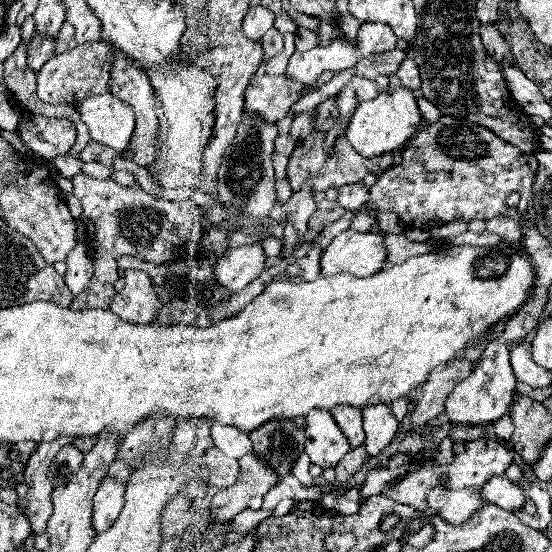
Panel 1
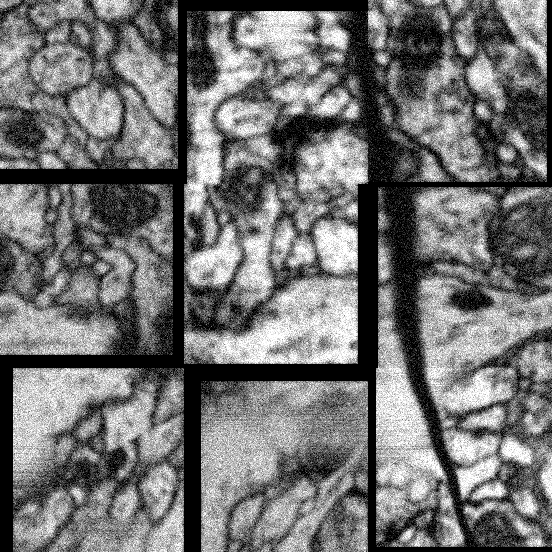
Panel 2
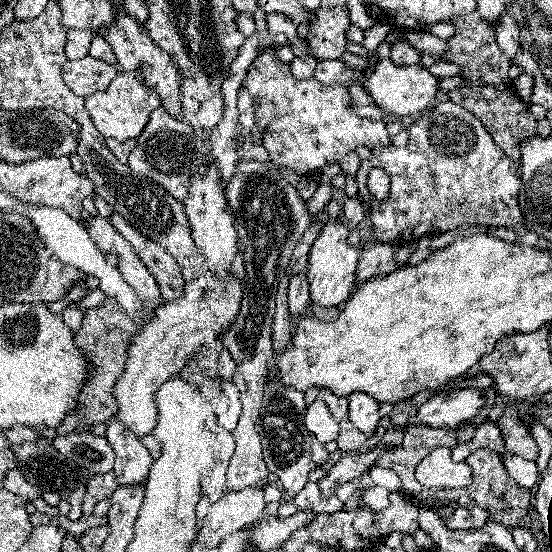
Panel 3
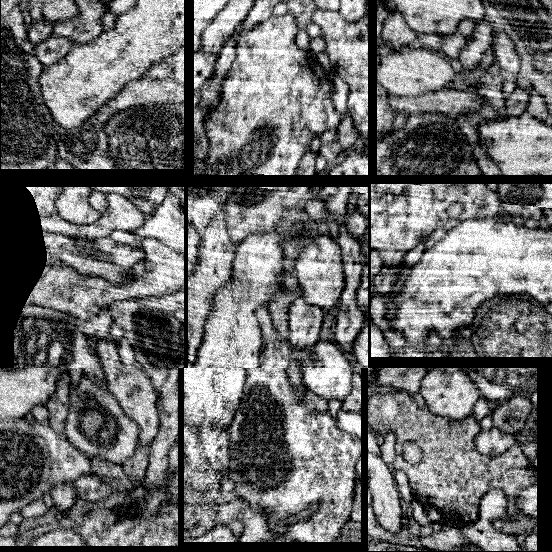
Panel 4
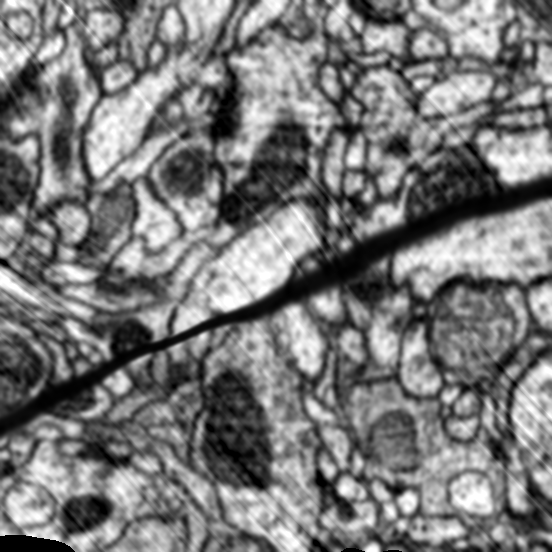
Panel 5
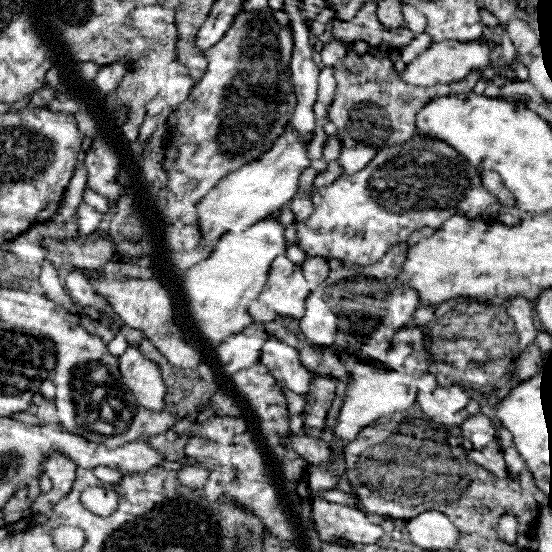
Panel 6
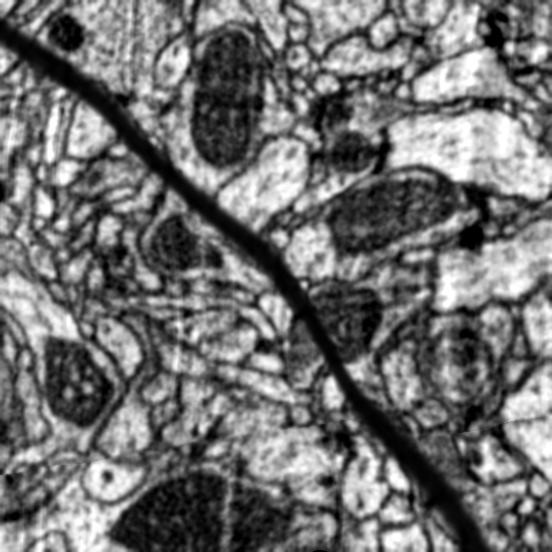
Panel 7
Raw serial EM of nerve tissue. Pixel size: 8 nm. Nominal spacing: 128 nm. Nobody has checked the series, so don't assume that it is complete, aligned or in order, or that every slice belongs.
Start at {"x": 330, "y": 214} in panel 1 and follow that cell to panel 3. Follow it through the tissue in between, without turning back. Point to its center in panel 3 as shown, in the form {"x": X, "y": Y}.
{"x": 300, "y": 259}

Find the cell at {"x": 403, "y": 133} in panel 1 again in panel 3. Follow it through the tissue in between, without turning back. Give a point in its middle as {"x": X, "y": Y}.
{"x": 398, "y": 91}

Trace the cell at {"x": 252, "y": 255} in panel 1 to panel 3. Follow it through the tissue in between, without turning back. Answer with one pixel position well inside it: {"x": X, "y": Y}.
{"x": 214, "y": 304}

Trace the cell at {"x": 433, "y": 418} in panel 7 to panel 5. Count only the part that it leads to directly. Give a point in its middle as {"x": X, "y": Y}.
{"x": 449, "y": 396}

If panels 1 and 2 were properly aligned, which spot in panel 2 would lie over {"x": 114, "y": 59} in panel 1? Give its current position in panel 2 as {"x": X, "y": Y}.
{"x": 96, "y": 49}

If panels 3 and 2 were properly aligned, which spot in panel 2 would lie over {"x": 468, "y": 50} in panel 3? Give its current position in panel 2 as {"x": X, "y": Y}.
{"x": 433, "y": 71}

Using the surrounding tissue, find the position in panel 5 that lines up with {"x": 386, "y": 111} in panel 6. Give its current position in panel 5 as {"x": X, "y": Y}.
{"x": 416, "y": 136}

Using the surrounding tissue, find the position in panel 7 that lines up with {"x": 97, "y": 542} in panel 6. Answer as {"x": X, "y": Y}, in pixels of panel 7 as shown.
{"x": 101, "y": 530}

